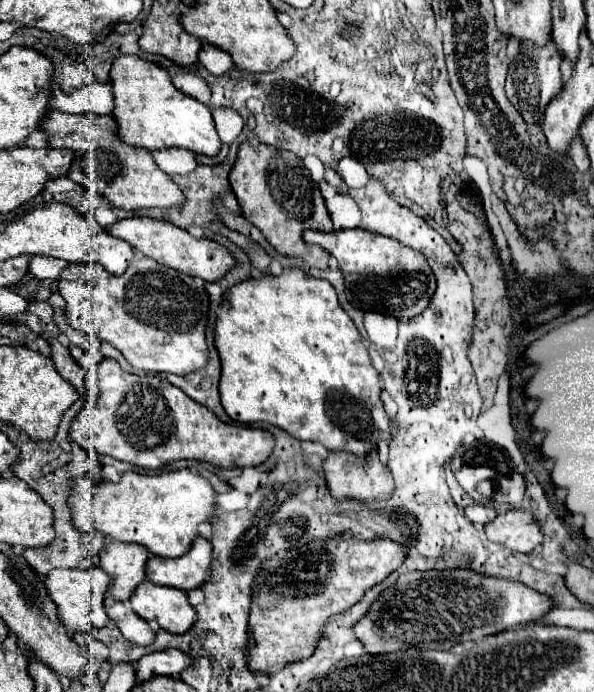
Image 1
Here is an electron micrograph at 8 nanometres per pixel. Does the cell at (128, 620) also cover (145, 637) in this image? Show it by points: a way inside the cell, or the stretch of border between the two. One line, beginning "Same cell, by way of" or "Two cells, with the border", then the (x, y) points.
Same cell, by way of (135, 632)

